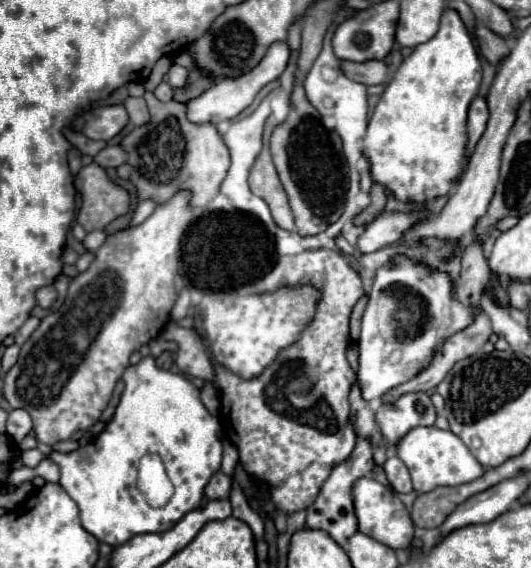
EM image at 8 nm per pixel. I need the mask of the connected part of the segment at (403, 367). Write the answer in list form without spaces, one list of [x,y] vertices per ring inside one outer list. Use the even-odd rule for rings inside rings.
[[[405,254],[393,256],[385,266],[381,266],[375,274],[373,288],[369,292],[369,302],[363,312],[361,320],[361,336],[359,336],[359,370],[357,380],[359,388],[363,392],[363,398],[367,402],[375,402],[381,398],[387,390],[409,382],[431,362],[435,352],[439,352],[439,346],[451,338],[451,334],[457,334],[459,330],[465,330],[475,322],[475,314],[481,310],[479,306],[463,306],[463,302],[455,300],[451,290],[451,276],[441,270],[431,270],[425,262],[415,262]],[[389,286],[407,286],[415,290],[423,302],[425,302],[425,316],[419,320],[417,326],[401,328],[399,320],[395,316],[399,308],[399,298],[391,294],[383,294]]]

